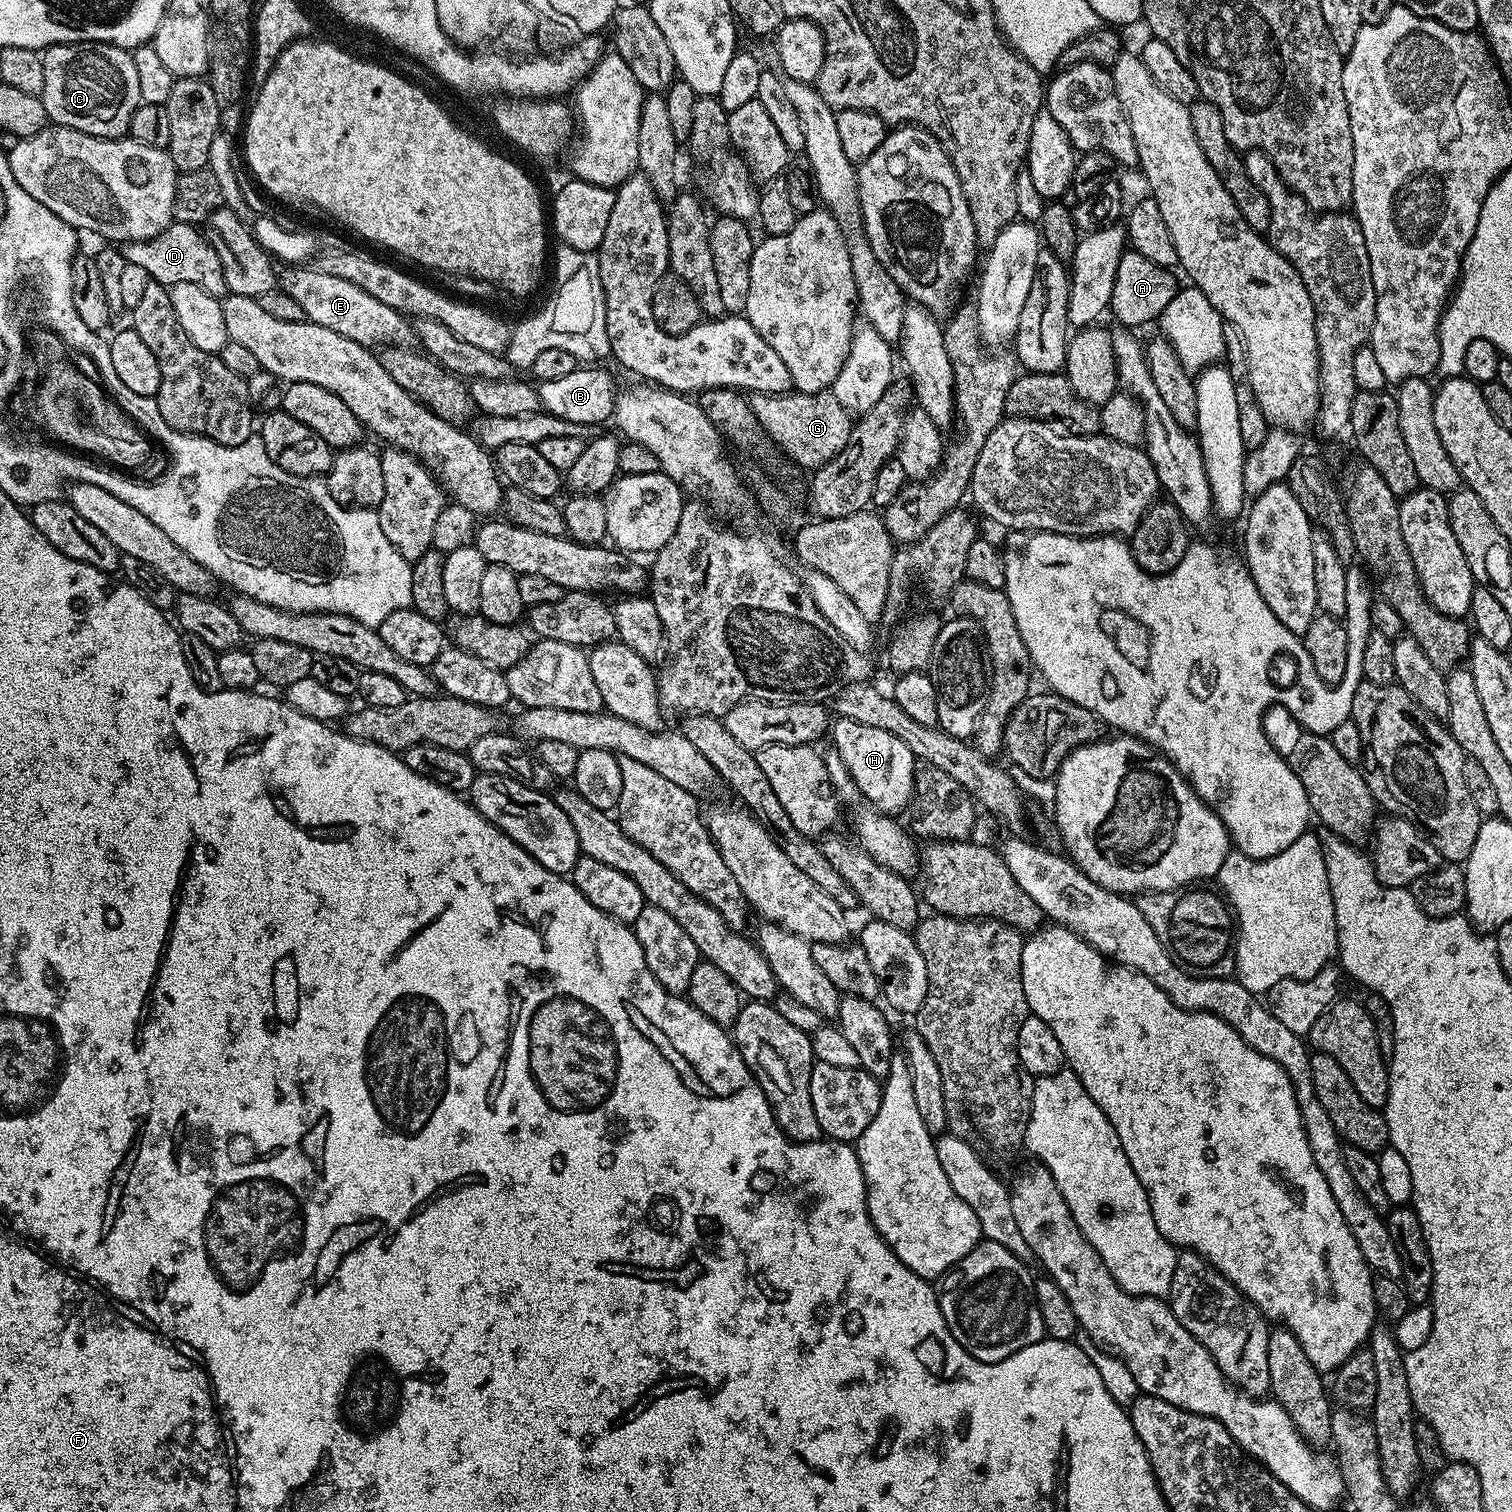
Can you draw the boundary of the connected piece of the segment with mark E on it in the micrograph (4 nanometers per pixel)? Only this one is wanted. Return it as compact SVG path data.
M317 266L281 267L278 287L302 306L307 323L326 326L326 330L334 330L334 334L342 334L342 338L350 338L366 348L389 344L404 346L413 339L413 325L403 312L386 306L386 302L378 302L374 294L366 294L366 290L342 277L323 273Z

